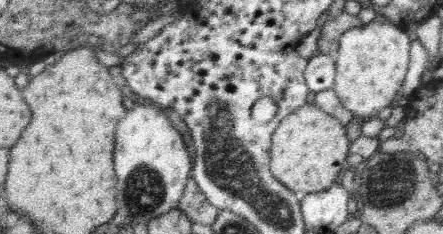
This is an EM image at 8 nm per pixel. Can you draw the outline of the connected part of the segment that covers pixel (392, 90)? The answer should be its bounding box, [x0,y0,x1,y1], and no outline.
[334,19,410,117]

